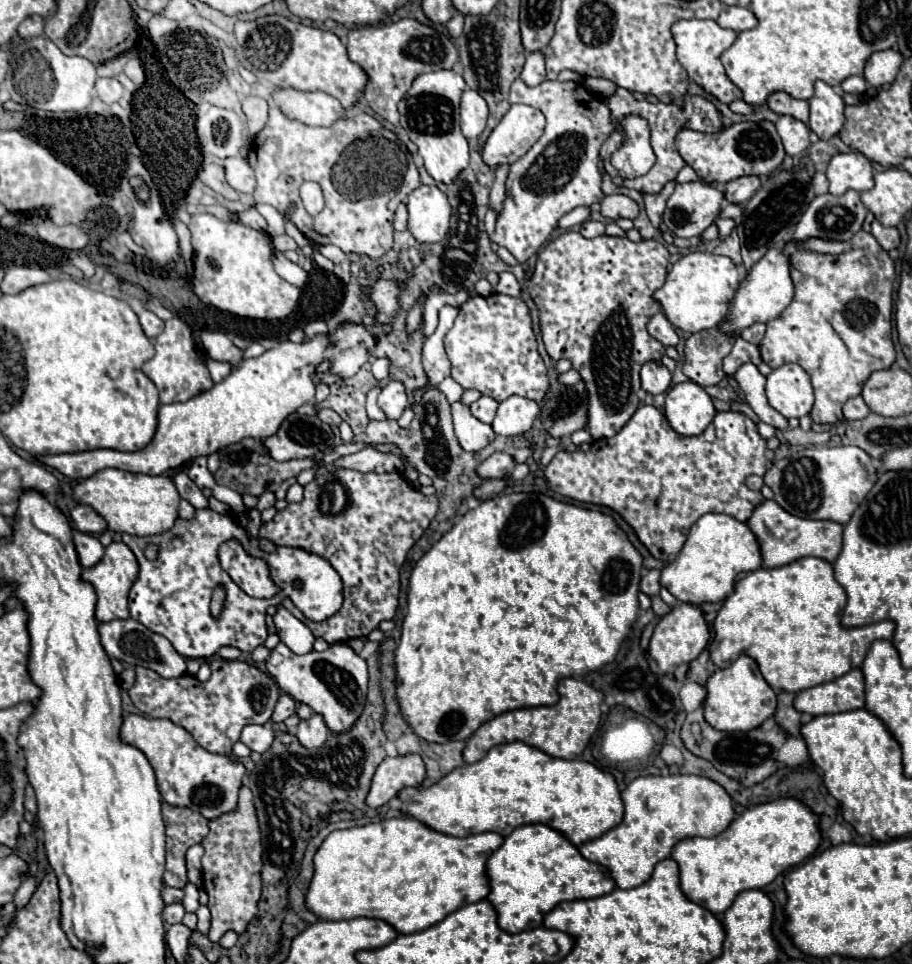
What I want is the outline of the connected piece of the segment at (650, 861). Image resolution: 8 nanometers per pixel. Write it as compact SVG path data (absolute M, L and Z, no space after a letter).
M649 775L637 777L623 791L625 817L621 825L595 841L579 845L585 859L609 869L617 887L631 889L647 883L655 865L671 855L675 843L687 837L715 837L723 833L733 817L733 799L713 779L701 775Z

